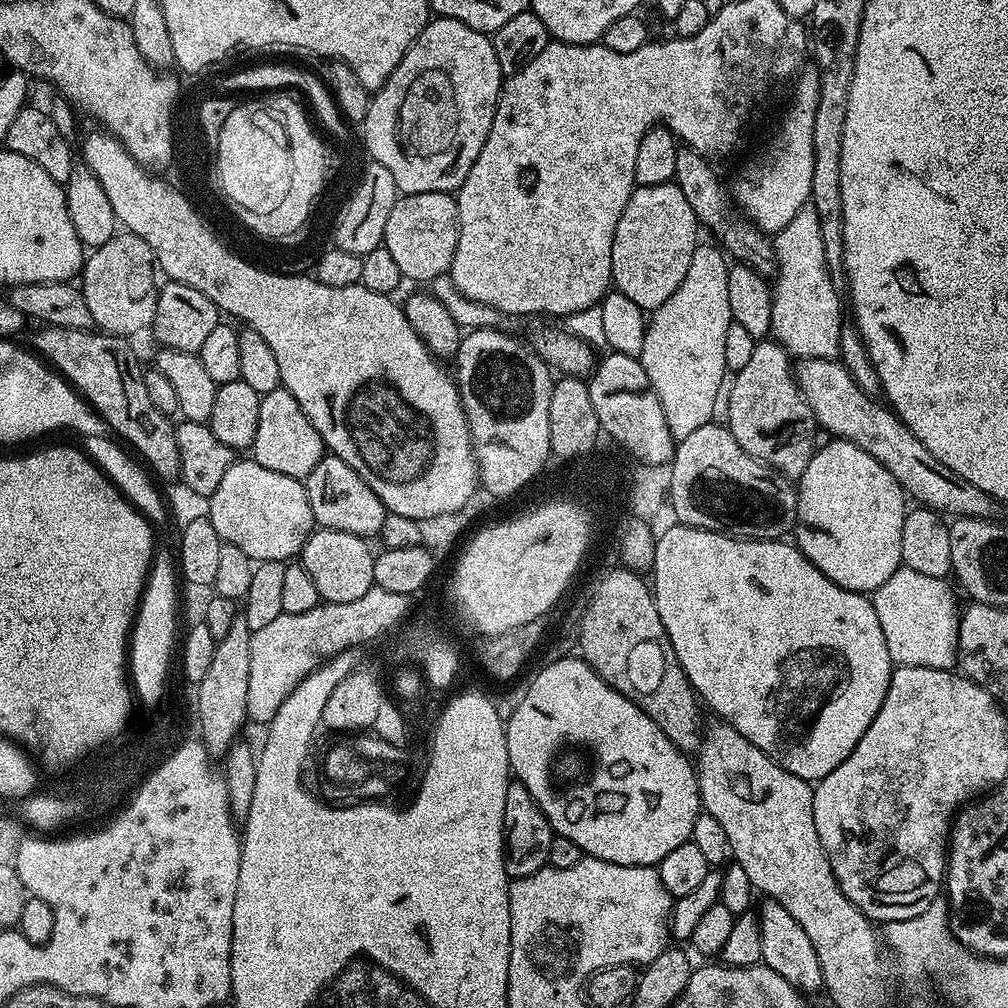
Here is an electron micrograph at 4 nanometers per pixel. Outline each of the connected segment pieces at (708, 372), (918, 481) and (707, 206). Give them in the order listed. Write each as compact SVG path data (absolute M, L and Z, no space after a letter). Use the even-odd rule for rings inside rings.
M699 243L695 250L686 278L682 285L662 304L651 311L647 319L644 344L638 357L640 365L650 380L652 392L662 404L670 432L677 441L694 434L699 427L713 421L715 399L719 384L726 373L725 339L727 327L733 324L730 300L727 297L729 263L723 251L715 245Z
M810 358L800 360L795 365L794 375L796 385L806 398L810 410L814 414L817 425L824 428L832 438L849 440L854 442L870 458L878 458L890 474L902 485L909 497L916 499L917 505L931 508L932 511L943 514L948 518L961 516L973 516L983 520L991 520L999 517L1002 505L990 494L978 490L978 486L970 486L950 466L942 466L918 438L897 418L885 403L875 404L873 397L864 392L854 382L854 378L845 370L839 359L823 360L822 358Z
M687 146L678 147L678 163L674 165L675 184L680 187L682 194L686 194L686 202L690 202L690 210L694 210L697 221L703 227L705 224L720 239L719 247L733 261L750 265L765 278L771 277L776 270L776 250L773 241L747 216L737 211L726 184L716 177L715 170L708 164L711 163L700 153L692 151Z

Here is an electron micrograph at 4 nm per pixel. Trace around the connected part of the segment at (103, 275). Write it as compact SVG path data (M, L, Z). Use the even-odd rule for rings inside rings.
M124 230L115 233L105 244L95 247L86 257L84 266L80 271L80 289L86 298L86 306L90 309L93 325L107 335L115 335L121 338L136 334L151 327L156 309L156 263L152 257L150 246L138 238L137 235Z

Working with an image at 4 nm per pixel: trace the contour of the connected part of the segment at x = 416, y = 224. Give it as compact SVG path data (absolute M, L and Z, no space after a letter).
M446 192L401 195L394 210L390 210L382 246L390 250L390 255L394 258L398 270L402 270L405 281L427 282L445 275L451 269L459 233L455 195Z

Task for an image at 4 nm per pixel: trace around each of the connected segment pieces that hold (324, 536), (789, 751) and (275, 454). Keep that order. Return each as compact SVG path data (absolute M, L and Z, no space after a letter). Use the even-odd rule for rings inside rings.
M320 528L308 537L298 560L304 565L306 574L314 578L314 586L318 586L321 601L329 604L354 602L354 598L362 598L366 590L373 588L376 558L373 549L368 549L368 544L365 537L342 534L329 528Z
M679 522L673 523L673 525L673 528L666 529L661 536L659 533L659 535L655 537L656 549L654 550L654 558L652 559L652 567L650 569L650 587L654 602L658 606L658 614L662 618L662 626L666 626L666 634L674 646L674 654L682 666L685 678L691 682L692 689L696 692L697 697L699 697L707 707L709 704L709 706L716 711L713 713L715 713L719 719L726 721L730 726L734 726L734 730L738 730L738 734L742 734L742 738L746 738L746 742L754 742L754 746L758 746L758 750L762 750L762 754L766 754L770 757L770 759L780 768L783 768L784 771L809 782L819 782L822 778L826 778L826 774L838 770L838 766L842 766L842 762L846 762L846 758L850 758L854 746L858 746L858 742L862 742L862 734L866 734L866 730L870 730L870 722L874 722L878 710L882 710L882 702L886 698L886 690L890 686L890 678L892 677L894 665L890 658L890 650L886 650L886 634L882 634L882 626L878 622L878 614L874 610L871 599L863 592L851 592L842 586L838 586L834 582L830 582L830 578L826 578L826 574L822 574L822 570L818 570L818 566L811 564L806 557L801 554L795 543L789 542L787 539L741 540L739 538L724 536L720 532L707 532L704 528L690 528L688 525Z
M282 386L260 397L258 434L250 452L259 464L266 466L266 470L278 470L278 474L286 474L299 481L303 481L326 455L324 440L318 430L314 430L310 418L302 414L302 406L298 406L296 399Z

